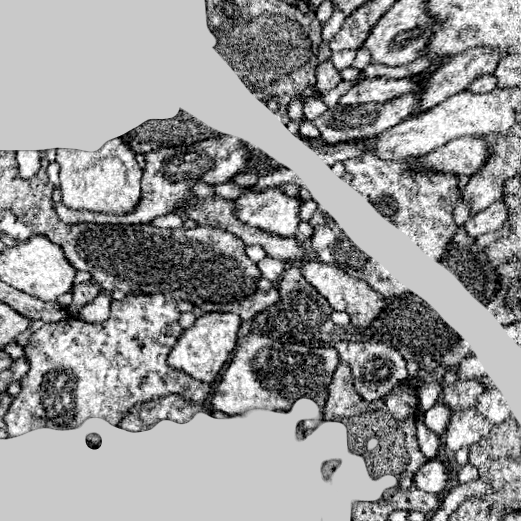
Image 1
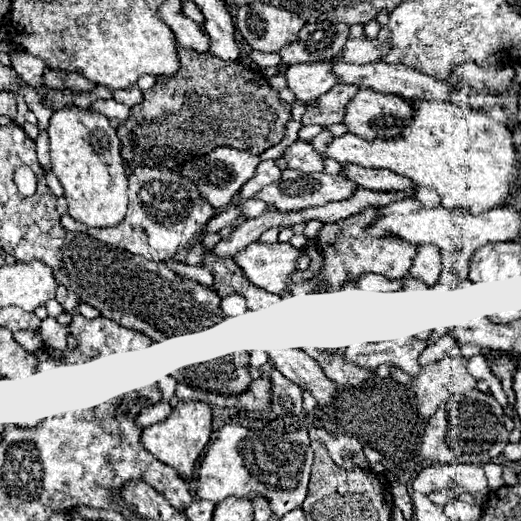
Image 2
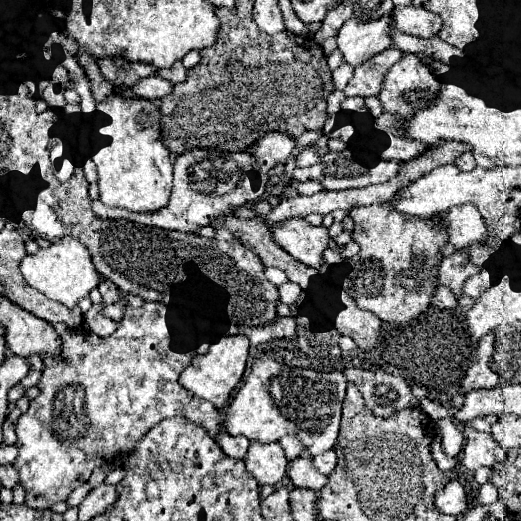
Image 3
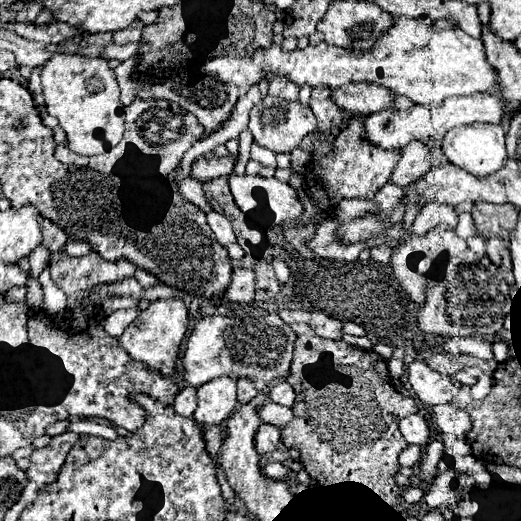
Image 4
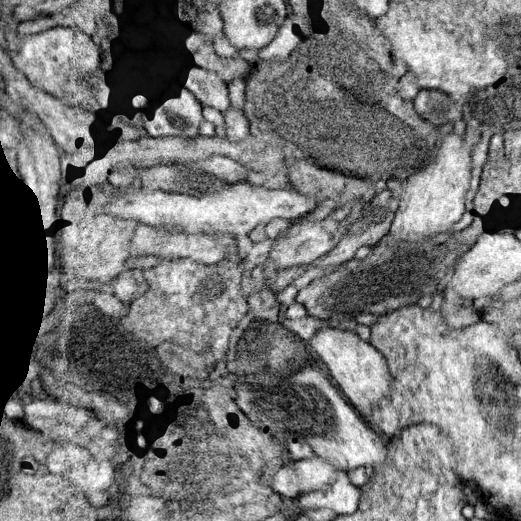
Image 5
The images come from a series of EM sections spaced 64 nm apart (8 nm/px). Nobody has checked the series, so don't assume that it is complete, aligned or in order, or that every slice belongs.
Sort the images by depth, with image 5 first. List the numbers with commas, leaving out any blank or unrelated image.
5, 1, 3, 2, 4

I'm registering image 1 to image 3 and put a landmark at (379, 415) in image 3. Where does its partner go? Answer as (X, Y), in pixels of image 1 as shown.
(369, 386)

